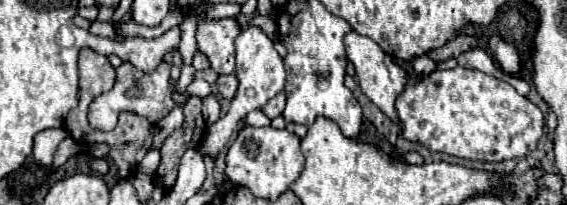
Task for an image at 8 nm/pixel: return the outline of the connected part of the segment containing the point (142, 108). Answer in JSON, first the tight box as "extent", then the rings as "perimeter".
{"extent":[88,62,174,130],"perimeter":[[[124,62],[120,68],[116,68],[116,84],[110,92],[100,94],[90,104],[88,120],[90,126],[96,130],[112,130],[116,126],[116,118],[120,112],[136,112],[144,118],[148,118],[152,124],[158,124],[174,106],[174,84],[170,80],[170,64],[160,62],[160,66],[154,72],[140,72],[130,62]]]}

